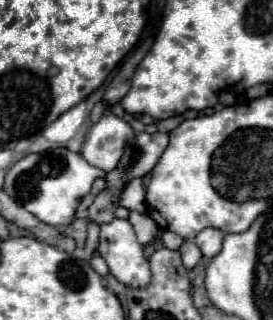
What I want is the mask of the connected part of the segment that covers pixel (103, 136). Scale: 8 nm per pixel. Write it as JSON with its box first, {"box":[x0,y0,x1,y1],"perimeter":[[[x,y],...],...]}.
{"box":[82,113,134,171],"perimeter":[[[106,113],[88,131],[82,157],[94,167],[102,171],[110,171],[118,165],[126,149],[126,143],[132,139],[134,139],[132,127],[124,119],[118,119],[116,115]]]}

